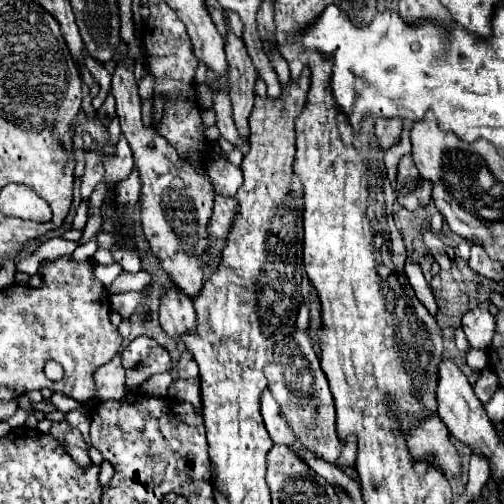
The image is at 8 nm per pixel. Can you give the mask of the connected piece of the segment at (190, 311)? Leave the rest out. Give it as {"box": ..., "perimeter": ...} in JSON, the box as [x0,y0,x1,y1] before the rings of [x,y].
{"box":[160,290,196,340],"perimeter":[[[166,290],[160,300],[160,326],[162,330],[180,340],[182,334],[194,330],[196,326],[196,312],[192,300],[180,290]]]}

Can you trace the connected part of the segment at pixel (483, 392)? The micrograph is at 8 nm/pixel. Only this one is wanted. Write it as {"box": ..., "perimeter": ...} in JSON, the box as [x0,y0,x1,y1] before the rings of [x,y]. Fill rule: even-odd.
{"box":[474,368,498,404],"perimeter":[[[484,368],[482,374],[480,374],[480,378],[478,378],[478,382],[476,382],[476,386],[474,386],[476,396],[480,398],[482,404],[486,404],[492,398],[492,394],[496,392],[496,388],[498,388],[496,374],[492,374],[490,368]]]}

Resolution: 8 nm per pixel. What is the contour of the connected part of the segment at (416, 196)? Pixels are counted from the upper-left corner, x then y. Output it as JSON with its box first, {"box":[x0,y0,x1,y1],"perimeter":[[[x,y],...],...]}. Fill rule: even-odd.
{"box":[396,154,432,210],"perimeter":[[[404,154],[400,158],[398,164],[398,178],[396,178],[396,196],[398,202],[406,208],[406,210],[418,210],[424,208],[430,202],[430,194],[432,194],[432,184],[428,180],[424,180],[410,154]]]}

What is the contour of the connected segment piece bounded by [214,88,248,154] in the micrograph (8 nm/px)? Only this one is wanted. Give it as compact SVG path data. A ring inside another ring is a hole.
M222 88L216 98L214 98L214 112L216 112L216 126L220 130L220 134L232 142L236 148L242 150L242 154L248 152L248 142L240 140L240 134L236 132L234 120L232 120L232 104L230 104L230 96L228 96L228 88Z

